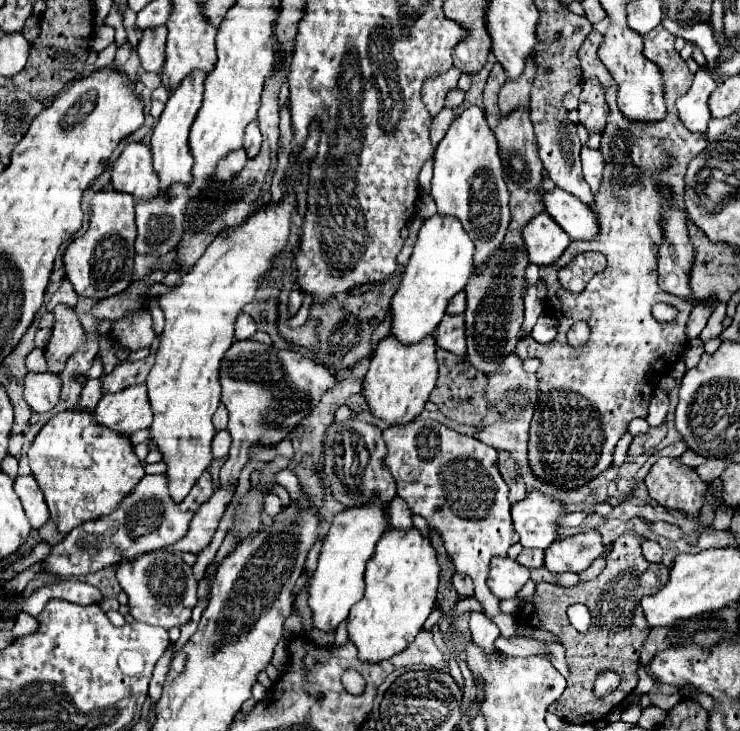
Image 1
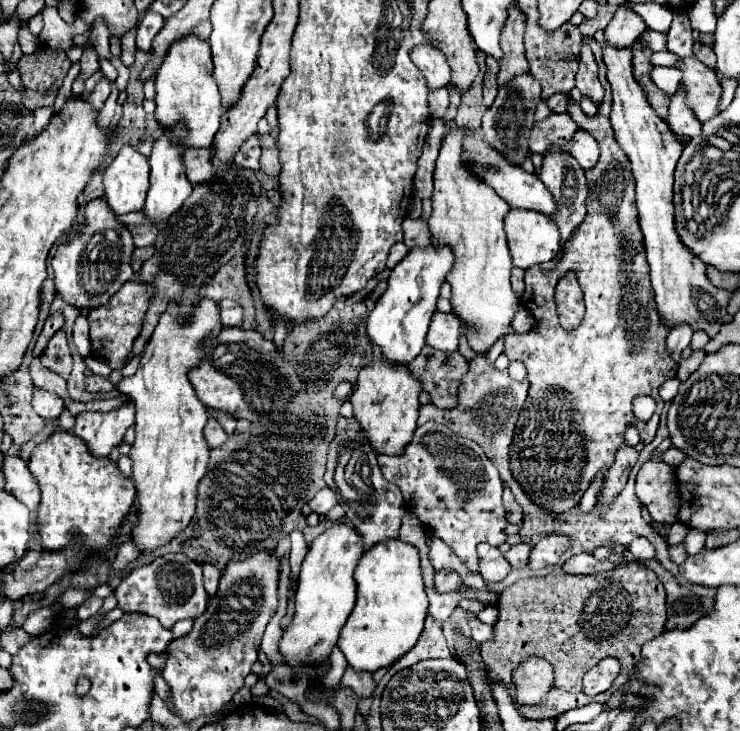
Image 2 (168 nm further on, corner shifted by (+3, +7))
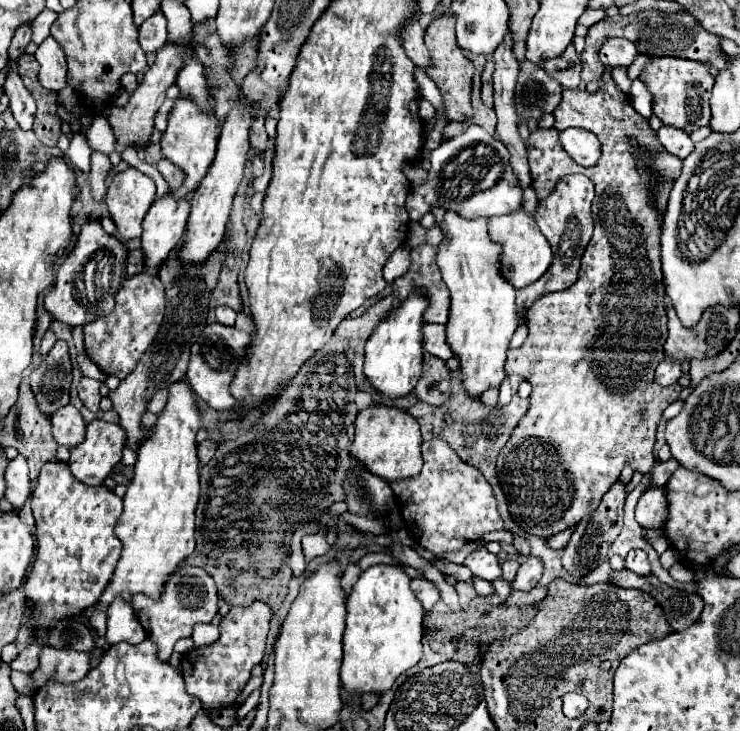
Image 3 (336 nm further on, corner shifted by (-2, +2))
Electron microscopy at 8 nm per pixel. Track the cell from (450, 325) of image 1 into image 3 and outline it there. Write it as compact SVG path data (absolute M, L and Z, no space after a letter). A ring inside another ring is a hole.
M426 324L422 328L424 334L424 350L442 358L442 360L450 360L454 354L450 350L450 346L446 346L446 328L444 324Z

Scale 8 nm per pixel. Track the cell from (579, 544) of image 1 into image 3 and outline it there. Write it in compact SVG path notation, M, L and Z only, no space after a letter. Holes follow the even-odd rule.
M528 556L520 566L516 580L512 582L512 588L514 590L532 590L538 584L538 580L542 578L542 572L544 572L544 562L536 556Z

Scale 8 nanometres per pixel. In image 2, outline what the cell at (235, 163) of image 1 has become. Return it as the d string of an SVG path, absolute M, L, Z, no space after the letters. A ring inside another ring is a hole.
M189 149L183 153L183 167L185 175L191 185L205 183L213 175L213 165L211 165L211 155L213 149Z

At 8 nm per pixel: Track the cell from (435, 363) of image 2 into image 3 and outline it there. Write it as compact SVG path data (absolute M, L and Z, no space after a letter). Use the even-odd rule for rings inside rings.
M424 352L424 370L414 388L418 400L438 406L450 400L450 368L444 360Z

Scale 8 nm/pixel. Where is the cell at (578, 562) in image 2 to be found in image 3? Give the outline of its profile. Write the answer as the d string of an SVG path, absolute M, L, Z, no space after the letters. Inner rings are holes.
M616 570L610 576L610 584L622 586L622 588L638 588L644 592L650 592L658 604L664 608L666 618L672 626L672 630L680 632L686 626L692 626L704 608L704 602L698 594L686 594L684 590L672 588L668 584L662 584L656 576L638 576L630 574L630 570Z

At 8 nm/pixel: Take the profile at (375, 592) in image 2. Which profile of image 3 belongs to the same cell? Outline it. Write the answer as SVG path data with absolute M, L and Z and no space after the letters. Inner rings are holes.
M376 564L362 572L348 596L348 618L344 632L344 660L340 668L342 686L348 692L382 694L394 680L422 658L424 608L410 590L412 578L400 564Z

